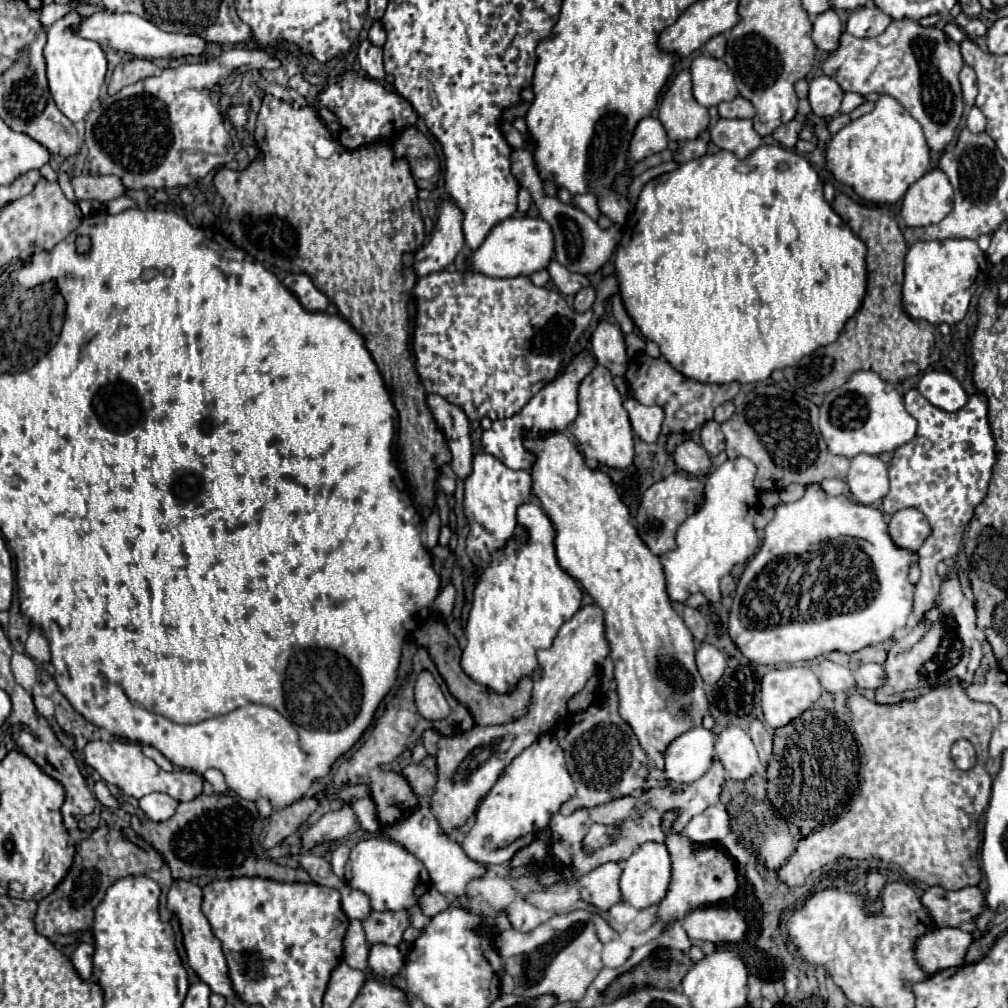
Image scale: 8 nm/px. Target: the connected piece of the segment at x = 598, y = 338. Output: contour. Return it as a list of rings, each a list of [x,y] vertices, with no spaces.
[[[601,321],[591,335],[591,351],[599,365],[607,367],[613,377],[623,377],[627,371],[625,337],[619,327]]]

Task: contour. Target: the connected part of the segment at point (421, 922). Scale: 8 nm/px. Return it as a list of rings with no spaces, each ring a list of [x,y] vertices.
[[[413,905],[413,907],[409,909],[409,913],[411,913],[411,923],[413,923],[413,927],[419,929],[419,931],[423,931],[423,927],[427,927],[427,923],[431,921],[431,917],[427,917],[427,915],[421,913],[419,905]]]

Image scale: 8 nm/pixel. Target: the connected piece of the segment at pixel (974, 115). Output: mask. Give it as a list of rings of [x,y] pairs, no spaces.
[[[973,105],[967,113],[967,129],[971,133],[981,133],[981,131],[985,131],[985,123],[987,123],[985,115],[979,111],[979,107]]]

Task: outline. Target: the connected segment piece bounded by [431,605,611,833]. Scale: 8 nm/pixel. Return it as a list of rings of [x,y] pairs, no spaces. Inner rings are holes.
[[[581,607],[573,615],[573,619],[569,619],[559,629],[553,645],[549,649],[537,651],[539,669],[535,671],[533,679],[533,701],[523,719],[509,721],[497,727],[475,725],[461,735],[439,739],[437,787],[431,809],[437,813],[437,819],[445,833],[453,833],[455,827],[461,827],[467,817],[473,815],[477,803],[495,785],[495,781],[501,777],[501,773],[515,755],[535,743],[543,733],[551,733],[567,717],[567,701],[585,687],[587,679],[597,671],[597,661],[603,661],[609,653],[611,649],[605,637],[601,607]]]

